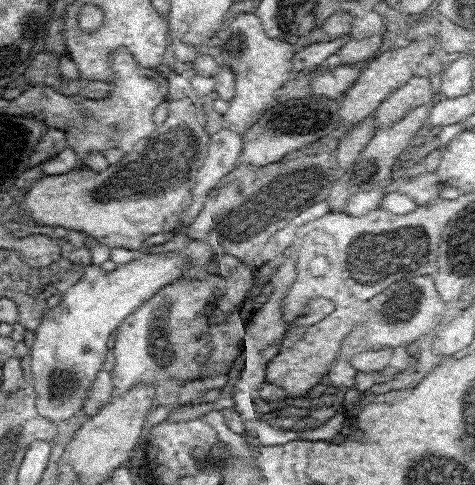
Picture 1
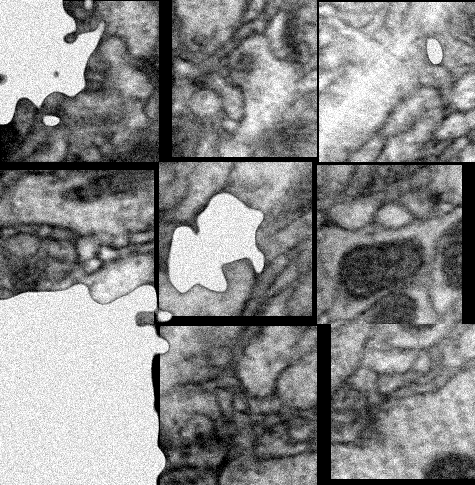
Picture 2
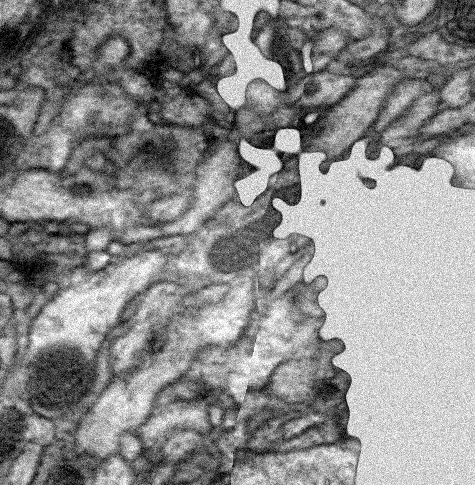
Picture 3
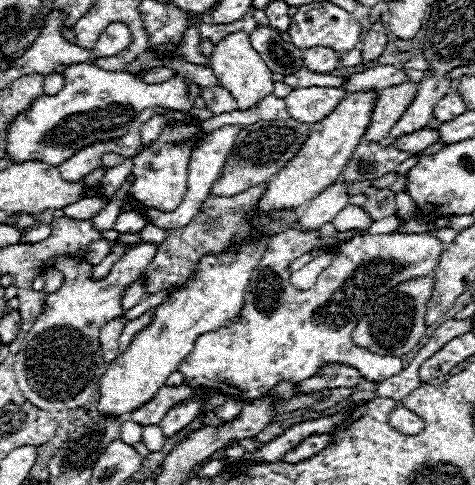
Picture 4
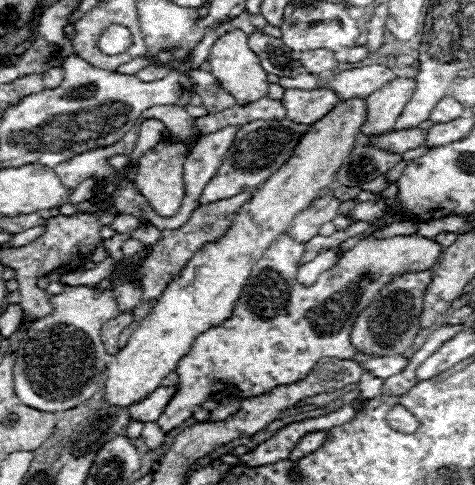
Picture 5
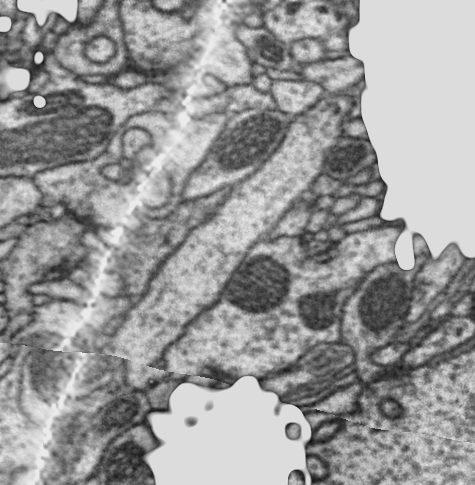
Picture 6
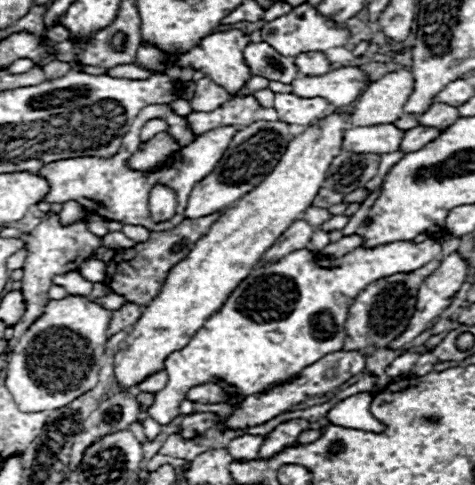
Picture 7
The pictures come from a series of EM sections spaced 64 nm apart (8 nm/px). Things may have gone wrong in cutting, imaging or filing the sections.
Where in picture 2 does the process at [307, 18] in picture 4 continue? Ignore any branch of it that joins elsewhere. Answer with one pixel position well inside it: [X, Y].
[324, 31]

